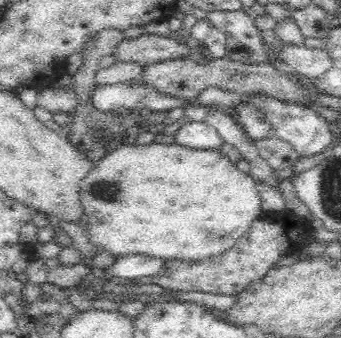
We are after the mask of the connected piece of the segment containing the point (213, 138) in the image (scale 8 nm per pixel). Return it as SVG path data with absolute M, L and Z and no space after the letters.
M188 121L173 136L178 145L190 149L218 150L224 143L217 129L205 121Z

